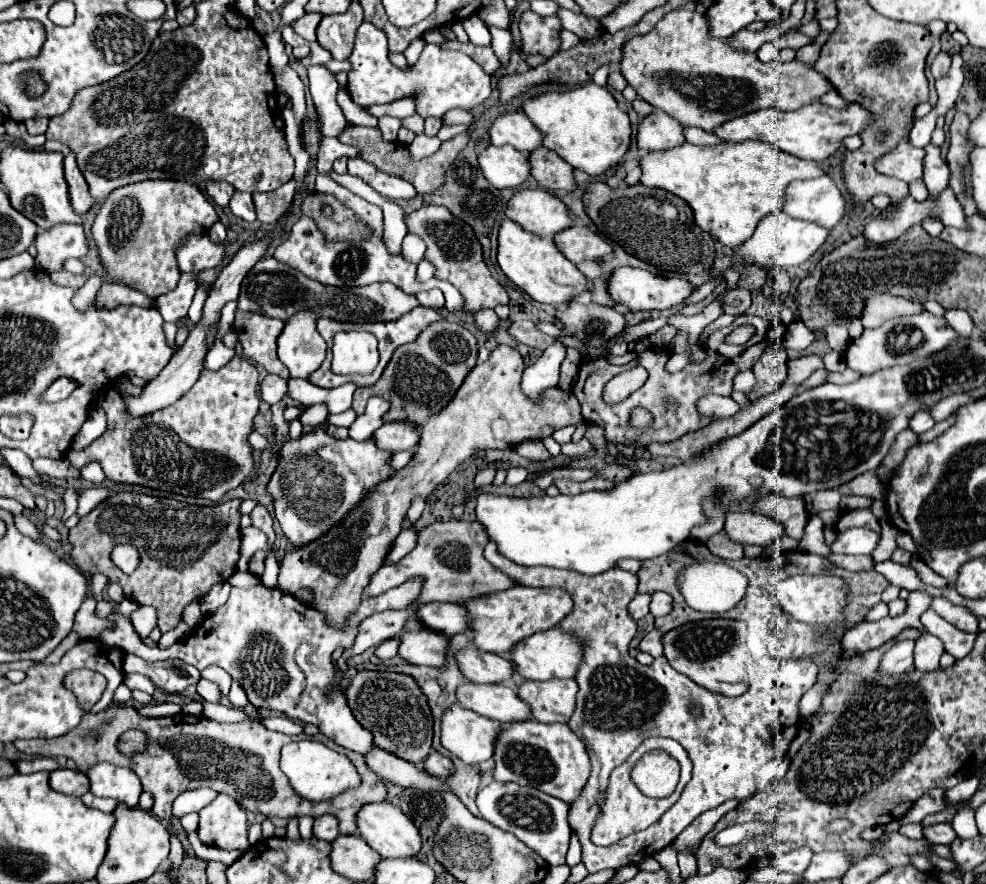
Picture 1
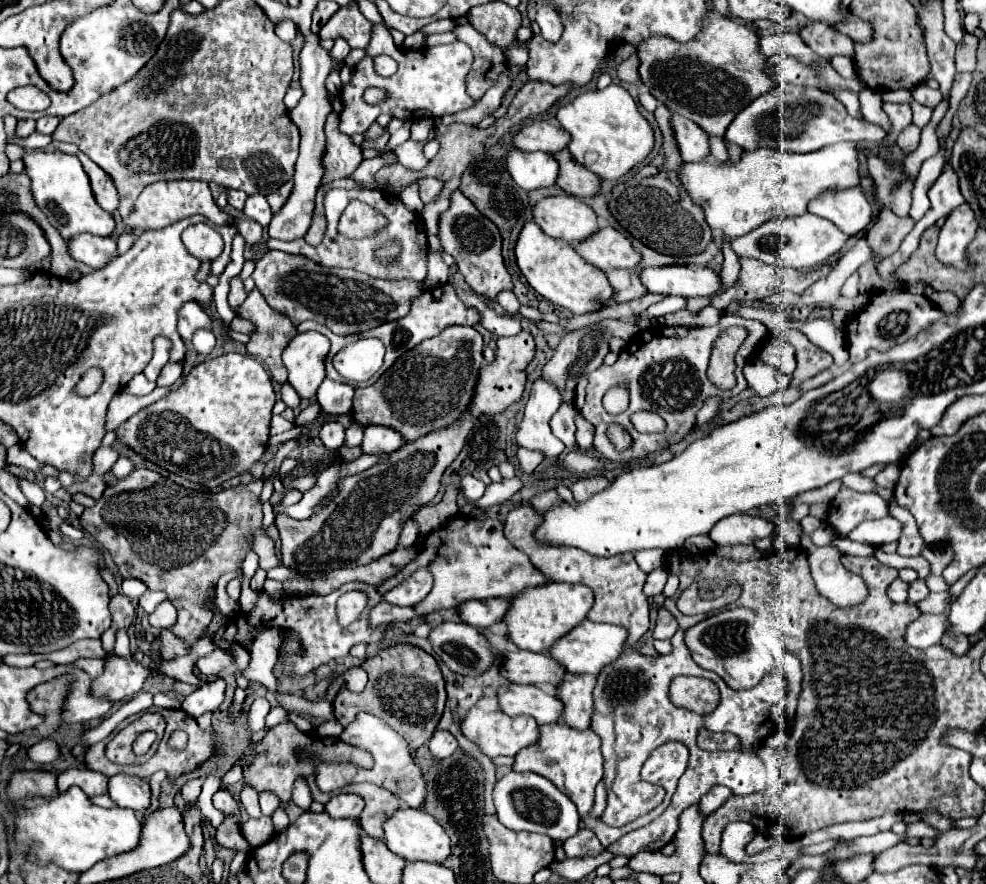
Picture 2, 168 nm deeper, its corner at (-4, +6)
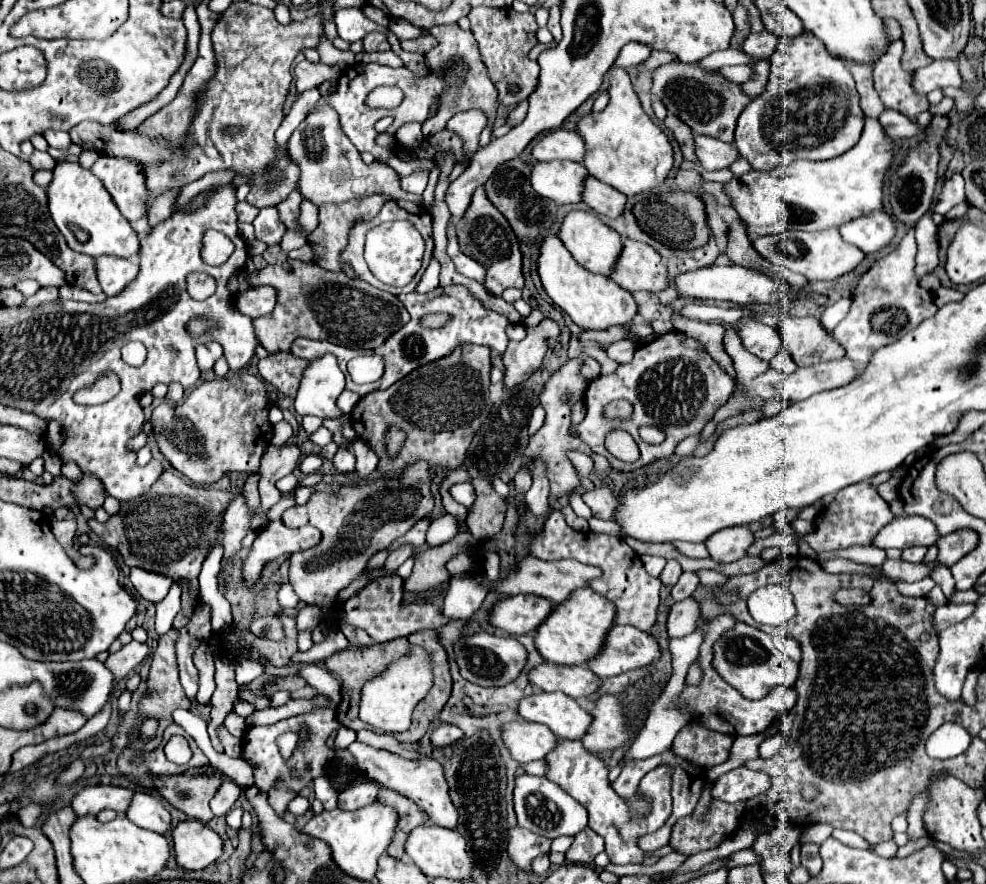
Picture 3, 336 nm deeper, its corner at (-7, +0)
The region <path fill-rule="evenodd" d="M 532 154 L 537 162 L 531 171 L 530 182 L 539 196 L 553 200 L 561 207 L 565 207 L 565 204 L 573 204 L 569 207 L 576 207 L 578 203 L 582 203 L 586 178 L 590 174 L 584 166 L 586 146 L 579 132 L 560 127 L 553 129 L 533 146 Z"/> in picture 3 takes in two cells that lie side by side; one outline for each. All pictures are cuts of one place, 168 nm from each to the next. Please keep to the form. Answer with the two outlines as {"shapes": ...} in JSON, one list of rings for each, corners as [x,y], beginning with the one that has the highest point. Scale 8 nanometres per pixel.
{"shapes":[[[[559,127],[545,134],[533,146],[532,154],[537,161],[542,162],[571,160],[584,163],[586,146],[579,132]]],[[[571,160],[552,162],[537,161],[531,171],[530,182],[533,190],[565,207],[576,207],[583,201],[586,178],[590,176],[584,163]]]]}

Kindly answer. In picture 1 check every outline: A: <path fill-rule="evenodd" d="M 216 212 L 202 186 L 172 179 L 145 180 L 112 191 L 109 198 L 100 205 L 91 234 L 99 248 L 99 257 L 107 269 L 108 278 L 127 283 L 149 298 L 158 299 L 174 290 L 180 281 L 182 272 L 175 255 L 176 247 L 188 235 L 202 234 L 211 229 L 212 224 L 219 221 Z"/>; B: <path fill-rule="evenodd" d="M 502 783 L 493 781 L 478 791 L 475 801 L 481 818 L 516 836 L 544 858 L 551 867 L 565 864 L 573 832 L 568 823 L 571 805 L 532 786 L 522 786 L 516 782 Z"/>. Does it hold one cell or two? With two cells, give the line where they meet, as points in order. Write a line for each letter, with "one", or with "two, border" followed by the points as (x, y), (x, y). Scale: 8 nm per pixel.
A: one
B: one

